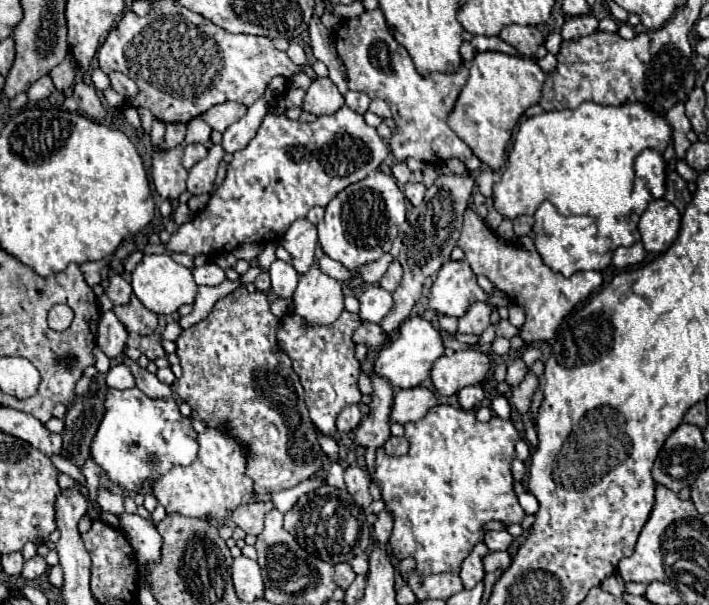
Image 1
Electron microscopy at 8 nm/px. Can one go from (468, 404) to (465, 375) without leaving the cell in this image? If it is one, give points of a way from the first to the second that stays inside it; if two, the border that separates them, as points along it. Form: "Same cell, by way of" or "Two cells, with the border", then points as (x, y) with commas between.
Two cells, with the border (457, 394), (462, 389), (464, 389), (464, 387), (469, 387), (472, 385), (483, 385)

